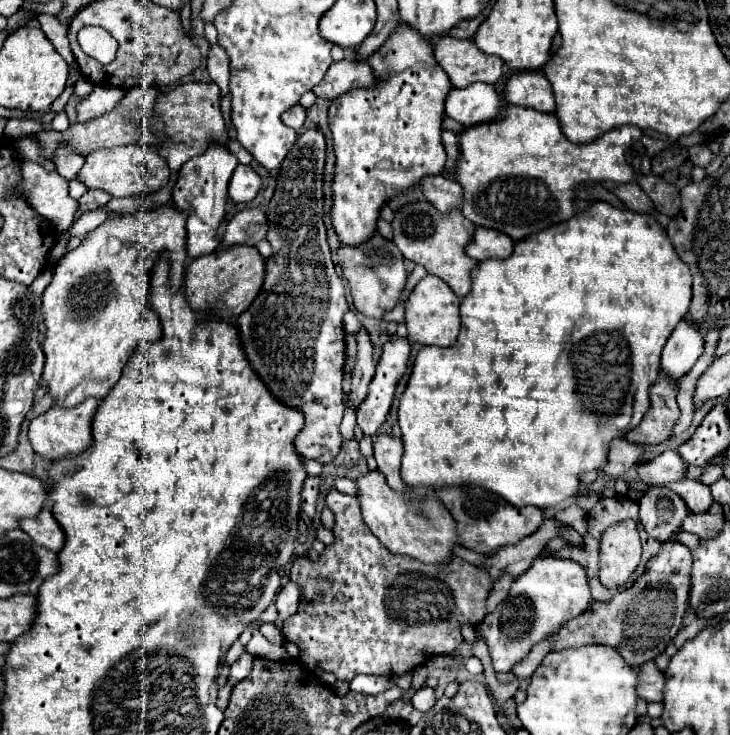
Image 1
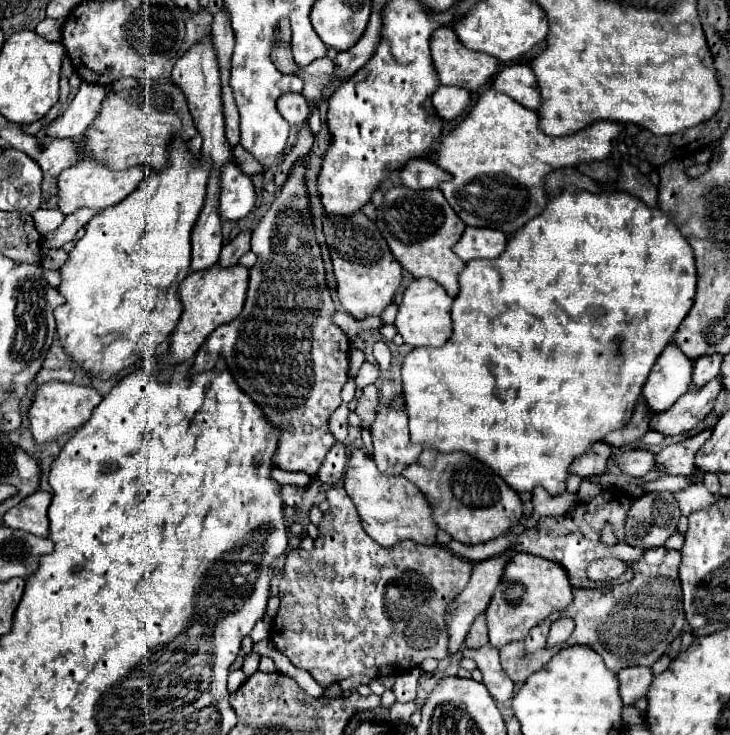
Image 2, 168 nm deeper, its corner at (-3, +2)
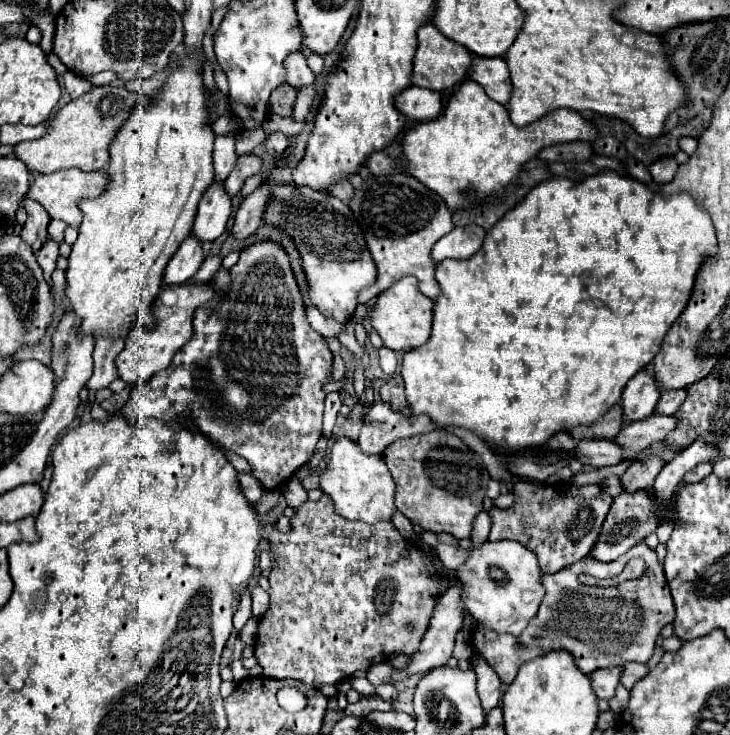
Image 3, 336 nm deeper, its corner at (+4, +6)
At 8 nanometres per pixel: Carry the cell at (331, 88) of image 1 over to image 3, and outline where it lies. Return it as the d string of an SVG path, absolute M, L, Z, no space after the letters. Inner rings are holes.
M302 52L290 54L286 66L288 66L288 84L290 86L300 88L300 86L306 86L306 84L314 82L314 72L310 70Z

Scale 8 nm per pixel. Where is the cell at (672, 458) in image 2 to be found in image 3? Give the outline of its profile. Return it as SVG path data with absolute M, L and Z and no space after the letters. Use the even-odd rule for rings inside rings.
M646 456L642 460L636 460L630 464L630 468L624 472L620 478L626 492L636 492L636 490L650 490L654 486L656 476L664 468L664 460L658 456Z

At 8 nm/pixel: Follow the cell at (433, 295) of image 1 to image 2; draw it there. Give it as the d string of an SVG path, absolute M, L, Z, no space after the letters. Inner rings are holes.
M417 278L407 286L393 324L411 346L443 346L451 336L451 304L453 298L435 280Z

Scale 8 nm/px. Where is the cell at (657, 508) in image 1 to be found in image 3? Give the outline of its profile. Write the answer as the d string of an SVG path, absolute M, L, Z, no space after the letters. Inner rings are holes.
M638 490L638 492L624 492L614 498L612 508L608 512L608 518L604 522L604 530L600 532L600 542L596 542L596 550L592 550L592 558L610 562L626 554L632 546L640 544L646 536L656 532L660 524L660 514L658 514L658 504L656 498L648 490Z

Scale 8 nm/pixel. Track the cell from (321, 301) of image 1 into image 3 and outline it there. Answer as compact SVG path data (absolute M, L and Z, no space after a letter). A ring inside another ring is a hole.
M262 240L262 242L254 242L254 244L246 246L240 252L238 264L230 268L230 274L232 274L232 286L228 290L228 296L224 298L226 302L220 302L212 312L208 312L204 308L196 310L196 314L194 314L194 336L190 338L190 342L176 352L168 370L164 370L160 374L154 374L150 382L132 390L130 400L124 404L124 414L130 418L130 422L140 424L140 426L150 416L166 420L166 422L174 422L180 416L184 416L184 418L190 416L192 424L198 426L200 432L218 440L218 444L222 444L226 450L232 450L232 452L240 454L242 458L246 458L248 464L254 470L252 476L256 476L268 490L276 490L276 488L282 488L290 480L290 476L296 470L300 470L304 464L308 464L308 460L314 456L316 442L322 436L322 410L324 410L324 398L326 398L324 386L330 382L330 374L332 374L332 352L330 352L324 336L318 334L316 330L312 330L312 326L306 322L306 306L304 306L304 300L302 300L302 292L300 292L300 286L296 282L294 270L290 266L290 256L284 250L284 246L280 246L274 240ZM210 418L216 418L220 422L220 428L210 428Z

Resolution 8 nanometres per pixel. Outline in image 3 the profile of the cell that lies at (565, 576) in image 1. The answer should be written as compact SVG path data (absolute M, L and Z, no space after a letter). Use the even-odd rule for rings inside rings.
M512 540L484 542L482 546L470 548L470 558L454 570L454 576L466 582L466 610L476 622L498 634L510 632L518 636L528 626L528 620L536 614L546 594L536 554Z

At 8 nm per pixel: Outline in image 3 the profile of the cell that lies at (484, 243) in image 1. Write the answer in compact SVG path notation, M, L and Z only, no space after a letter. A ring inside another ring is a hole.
M470 224L464 228L454 228L450 234L442 236L434 244L434 260L442 262L446 258L470 258L482 248L486 230L478 224Z

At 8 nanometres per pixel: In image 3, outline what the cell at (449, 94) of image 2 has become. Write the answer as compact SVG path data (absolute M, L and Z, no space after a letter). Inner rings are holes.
M410 86L408 90L396 96L396 108L412 120L428 122L440 116L440 110L444 110L444 104L442 104L440 92Z

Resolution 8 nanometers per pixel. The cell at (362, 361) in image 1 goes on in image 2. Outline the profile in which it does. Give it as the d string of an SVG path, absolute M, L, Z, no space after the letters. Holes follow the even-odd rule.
M341 404L339 410L331 416L331 434L335 434L337 442L343 442L347 438L347 416L349 416L349 406Z

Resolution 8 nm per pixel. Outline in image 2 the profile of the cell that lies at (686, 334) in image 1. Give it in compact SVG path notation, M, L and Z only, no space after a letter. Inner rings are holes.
M669 344L657 358L643 386L641 396L647 402L647 408L655 414L669 410L677 398L689 390L691 372L691 360L675 344Z

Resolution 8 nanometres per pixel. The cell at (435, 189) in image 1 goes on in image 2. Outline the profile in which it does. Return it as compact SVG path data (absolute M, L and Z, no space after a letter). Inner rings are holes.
M413 158L411 162L407 162L407 166L403 166L403 170L399 170L399 176L403 186L413 190L437 188L441 182L451 180L451 176L443 168L427 158Z

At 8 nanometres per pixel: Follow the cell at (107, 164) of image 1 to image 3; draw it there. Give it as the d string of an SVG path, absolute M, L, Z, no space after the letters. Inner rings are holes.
M60 170L50 174L34 174L26 196L36 198L50 218L60 218L70 226L78 226L78 202L84 198L98 198L108 186L106 172L82 172L82 170Z

